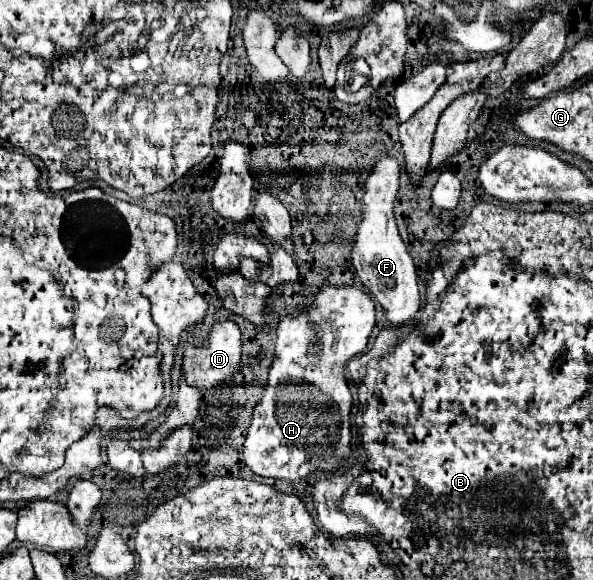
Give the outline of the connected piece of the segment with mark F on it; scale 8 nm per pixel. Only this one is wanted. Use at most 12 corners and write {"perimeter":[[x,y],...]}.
{"perimeter":[[399,163],[367,179],[351,261],[399,327],[421,307],[417,271],[393,217]]}

